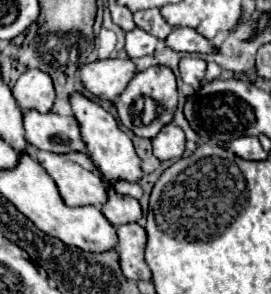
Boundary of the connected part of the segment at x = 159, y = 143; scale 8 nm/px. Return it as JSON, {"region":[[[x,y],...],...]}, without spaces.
{"region":[[[170,122],[158,132],[158,136],[152,140],[152,144],[154,144],[154,154],[160,160],[178,160],[184,154],[186,138],[184,138],[182,128]]]}

